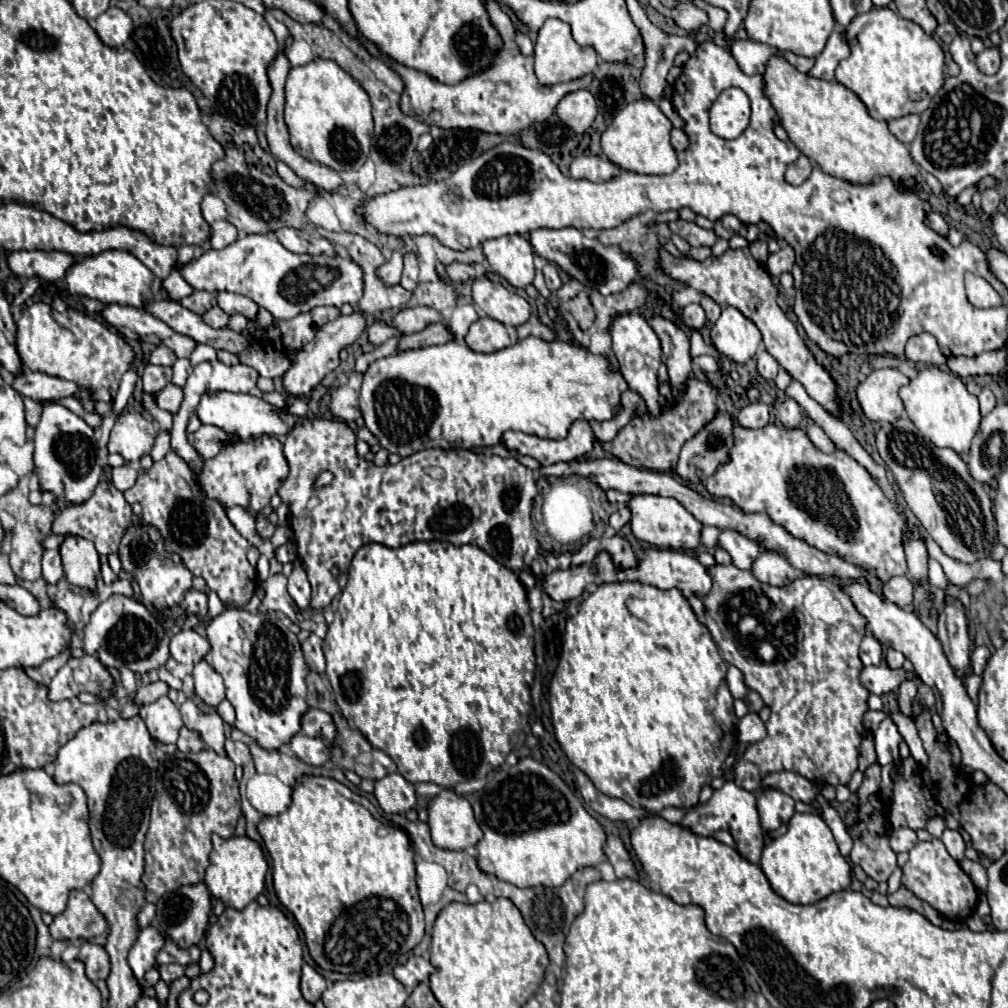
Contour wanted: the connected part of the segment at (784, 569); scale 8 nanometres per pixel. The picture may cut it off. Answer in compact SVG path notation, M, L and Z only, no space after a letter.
M762 550L752 562L752 574L766 584L788 584L798 576L798 572L788 564L788 560L784 560L784 556L768 550Z

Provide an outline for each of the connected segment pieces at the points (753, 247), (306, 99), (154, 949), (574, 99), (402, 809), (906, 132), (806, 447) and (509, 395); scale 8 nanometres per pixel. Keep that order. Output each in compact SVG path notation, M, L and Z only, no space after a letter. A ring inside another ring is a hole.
M756 240L756 242L752 242L750 244L750 252L752 252L752 256L760 262L760 264L764 264L766 262L766 258L768 258L768 244L766 242L762 242L762 240Z
M314 58L310 64L292 68L288 72L284 120L290 130L292 148L310 162L320 162L324 166L334 168L336 172L348 172L348 170L358 170L368 158L370 138L374 128L370 98L364 92L364 88L360 88L360 84L332 60Z
M150 924L150 926L146 926L146 928L138 934L138 940L136 940L136 944L130 948L130 954L128 954L128 964L130 964L132 972L134 972L134 976L138 978L138 982L142 984L142 992L148 994L148 996L154 996L154 990L148 990L148 988L144 986L144 974L154 966L156 954L158 954L158 950L160 950L160 948L164 946L164 942L166 942L164 936L166 936L166 934L164 934L158 926Z
M580 90L564 96L556 106L556 114L576 134L584 134L592 126L598 114L598 108L596 108L594 96L588 90Z
M388 774L378 780L374 796L386 814L406 814L416 806L416 788L400 774Z
M904 116L900 120L890 120L888 122L888 128L890 132L900 140L904 142L906 146L916 138L916 130L918 130L918 124L920 124L920 118L918 116Z
M768 424L760 430L748 430L734 426L732 460L706 480L706 490L714 498L730 498L744 512L768 514L792 536L806 540L822 552L836 554L852 564L868 568L882 582L908 572L906 556L902 552L896 552L896 520L900 518L894 510L894 504L884 496L880 486L854 458L850 458L846 452L822 452L808 440L802 428L788 430L778 428L776 424Z
M530 336L492 354L474 352L464 342L446 342L372 362L364 372L360 410L366 428L378 438L380 446L390 454L406 458L426 448L474 450L498 446L502 444L502 434L508 430L562 440L576 420L602 422L618 416L622 412L620 396L626 388L626 380L618 370L610 368L606 356L596 356L570 342L546 342Z

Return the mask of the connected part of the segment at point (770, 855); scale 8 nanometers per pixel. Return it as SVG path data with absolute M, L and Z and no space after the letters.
M794 814L784 836L770 840L762 852L760 868L766 874L772 890L792 904L816 904L834 892L848 890L852 884L852 866L840 854L838 844L816 814Z

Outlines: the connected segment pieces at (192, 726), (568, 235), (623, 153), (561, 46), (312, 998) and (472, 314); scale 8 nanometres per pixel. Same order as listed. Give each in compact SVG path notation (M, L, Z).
M186 700L180 706L180 714L184 718L184 726L188 730L194 730L208 748L212 748L218 754L226 754L224 752L224 722L218 716L218 712L204 714L196 708L192 700Z
M576 228L530 232L530 244L536 254L558 264L568 276L580 280L588 288L596 288L604 296L622 292L626 288L626 272L632 272L638 266L638 262L632 256L626 256L620 246L604 246L598 238L588 238Z
M648 98L636 100L612 120L608 130L602 134L602 152L622 170L632 170L638 174L672 174L678 168L678 154L670 144L672 122L662 114L662 110Z
M550 18L544 22L544 26L538 32L538 40L534 44L534 72L544 86L560 84L560 82L570 82L576 78L582 78L598 66L598 54L590 46L580 46L572 34L566 22Z
M304 964L304 968L302 968L302 996L310 1004L316 1004L322 998L326 988L328 988L326 980L312 966Z
M464 304L464 306L458 306L452 312L450 320L446 322L446 328L448 328L448 332L452 334L454 340L464 340L464 336L468 334L470 324L476 322L476 320L478 320L478 314L476 314L474 306L472 304Z

